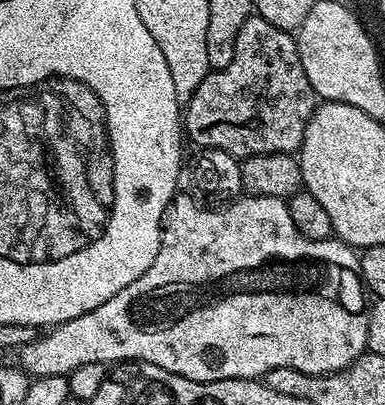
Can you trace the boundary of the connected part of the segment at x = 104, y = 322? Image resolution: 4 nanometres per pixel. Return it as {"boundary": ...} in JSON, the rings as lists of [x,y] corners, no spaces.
{"boundary":[[[177,195],[168,204],[164,213],[164,223],[160,230],[160,246],[158,255],[154,255],[154,263],[130,287],[122,287],[114,299],[106,299],[102,307],[94,307],[94,311],[86,311],[66,323],[49,328],[48,333],[37,336],[29,345],[21,345],[18,350],[19,368],[29,378],[37,377],[67,377],[85,363],[123,363],[125,361],[145,361],[154,363],[154,367],[162,367],[162,371],[170,371],[174,375],[182,375],[195,381],[221,381],[222,379],[253,379],[263,378],[274,368],[290,367],[307,375],[322,376],[327,373],[337,373],[366,353],[368,347],[368,314],[366,312],[366,290],[360,279],[360,259],[357,250],[351,245],[345,245],[339,239],[319,241],[306,239],[298,227],[294,227],[294,219],[290,219],[288,203],[282,197],[249,197],[241,196],[223,207],[208,207],[203,209],[191,201],[191,196]]]}

